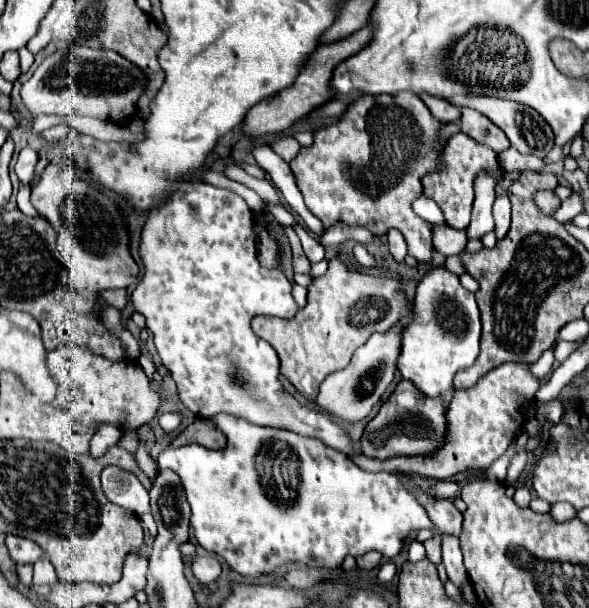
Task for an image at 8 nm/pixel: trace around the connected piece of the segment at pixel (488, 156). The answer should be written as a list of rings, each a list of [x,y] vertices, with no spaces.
[[[460,132],[454,138],[450,138],[450,142],[446,144],[446,166],[422,178],[422,192],[424,196],[438,202],[448,226],[462,230],[470,224],[470,212],[474,201],[474,178],[482,168],[496,168],[496,166],[498,166],[498,160],[494,150],[474,142],[470,136]]]

